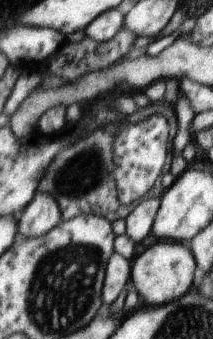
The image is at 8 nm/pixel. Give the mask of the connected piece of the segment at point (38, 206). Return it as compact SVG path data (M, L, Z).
M37 192L32 203L18 217L18 230L23 238L36 238L48 234L63 221L63 212L50 192Z

